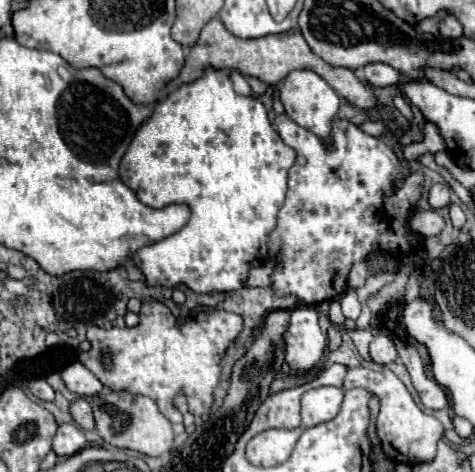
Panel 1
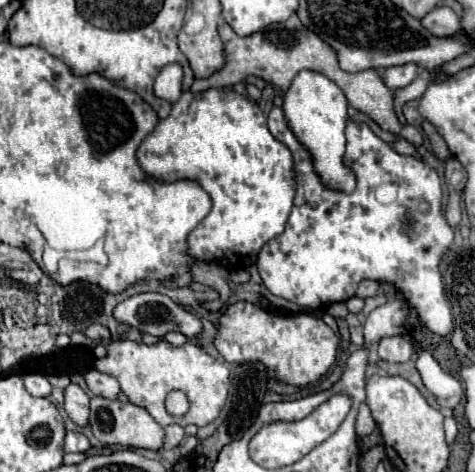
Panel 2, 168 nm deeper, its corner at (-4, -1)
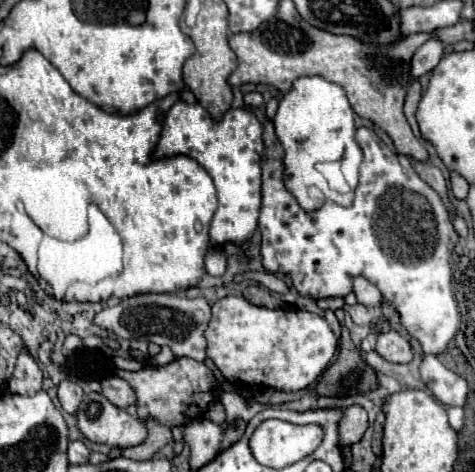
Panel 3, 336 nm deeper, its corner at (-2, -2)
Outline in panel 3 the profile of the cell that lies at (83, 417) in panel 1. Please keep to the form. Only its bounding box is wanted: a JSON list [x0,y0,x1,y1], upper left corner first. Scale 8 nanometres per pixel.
[58,380,84,414]

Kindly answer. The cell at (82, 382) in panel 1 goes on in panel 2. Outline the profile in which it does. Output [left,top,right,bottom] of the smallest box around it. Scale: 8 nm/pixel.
[84,369,120,399]

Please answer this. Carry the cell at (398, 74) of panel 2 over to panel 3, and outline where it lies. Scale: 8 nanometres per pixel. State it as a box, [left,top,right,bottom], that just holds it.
[410,40,444,78]

